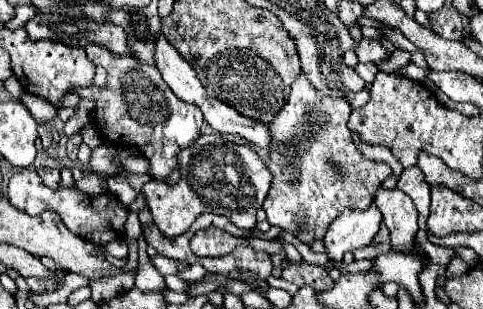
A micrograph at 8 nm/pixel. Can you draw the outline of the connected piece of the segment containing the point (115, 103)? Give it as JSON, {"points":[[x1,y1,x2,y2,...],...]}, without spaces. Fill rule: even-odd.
{"points":[[108,51,108,87,102,89,88,89,80,91,82,97,96,99,96,111,94,119,98,123,98,131,104,133,108,141,116,141,118,147,140,147,146,159,150,159,150,169,148,175,156,179,164,179,164,167,174,167,178,161,178,153,186,147,190,147,198,137,200,137,200,125,202,125,202,115,196,105,180,101,172,91,168,91,168,85,164,83,160,71,156,67,144,65,138,59,130,55,114,55]]}

